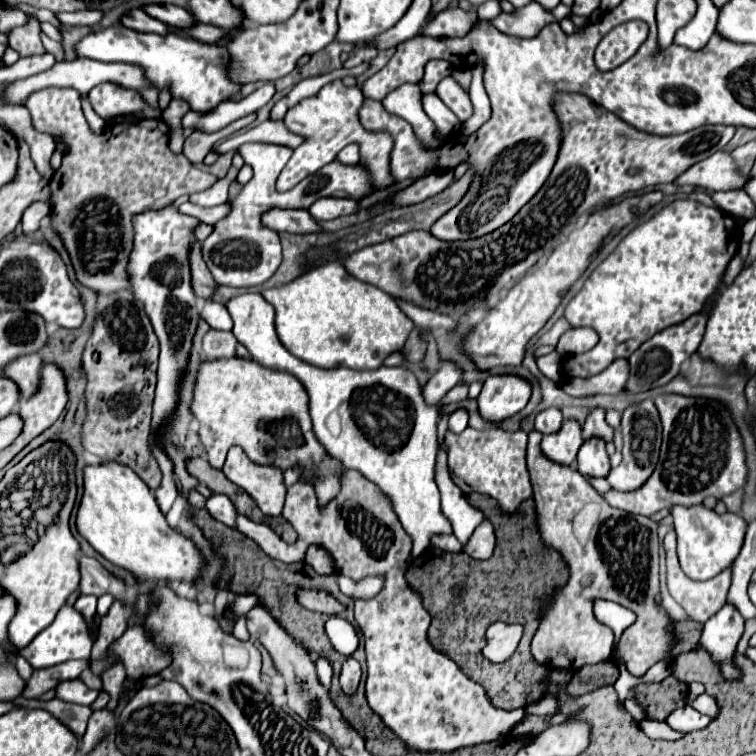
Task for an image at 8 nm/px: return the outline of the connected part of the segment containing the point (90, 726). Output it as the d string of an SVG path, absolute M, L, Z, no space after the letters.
M100 709L100 711L94 711L88 719L86 733L82 737L82 755L86 755L104 735L110 727L116 725L116 719L114 719L114 713L106 711L106 709Z

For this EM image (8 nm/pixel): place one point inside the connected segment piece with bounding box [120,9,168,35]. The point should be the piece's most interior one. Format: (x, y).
(136, 19)

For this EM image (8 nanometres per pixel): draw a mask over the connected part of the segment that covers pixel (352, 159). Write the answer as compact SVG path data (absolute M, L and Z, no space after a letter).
M356 145L344 147L344 149L338 153L336 159L338 159L342 165L356 165L356 163L358 163L358 149L356 149Z

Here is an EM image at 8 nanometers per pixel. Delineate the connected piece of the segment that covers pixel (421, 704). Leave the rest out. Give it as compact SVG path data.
M232 447L228 451L228 457L226 457L222 471L234 485L238 485L248 495L252 495L254 501L258 503L258 507L266 515L280 515L282 513L282 517L296 529L298 539L296 539L294 552L286 552L288 551L288 543L284 543L268 525L254 523L244 515L236 517L236 529L240 533L244 533L248 539L252 539L272 559L286 564L304 562L306 549L310 545L318 545L330 553L336 571L340 575L350 577L352 581L360 581L360 579L370 577L370 575L382 575L384 577L384 587L378 595L374 595L372 599L354 599L354 617L356 617L356 623L360 625L360 631L364 635L364 649L366 649L366 661L368 661L366 699L368 699L370 707L382 717L382 721L402 741L406 741L406 745L410 749L456 751L460 747L496 741L496 739L508 735L508 731L522 721L522 717L524 717L522 709L504 711L504 709L494 707L482 685L464 677L464 673L460 671L460 667L454 661L448 661L446 655L438 653L428 643L426 631L430 625L430 615L422 607L420 595L414 593L408 587L408 583L404 581L404 569L410 563L412 541L410 541L408 533L404 531L404 527L400 525L400 521L398 521L396 513L392 511L392 507L388 505L388 501L384 501L384 497L380 497L376 493L376 487L370 481L364 481L364 477L360 477L360 473L356 473L356 471L344 469L344 473L340 475L338 495L328 505L320 507L312 483L300 483L298 481L296 485L288 487L288 493L286 493L284 471L280 467L274 467L274 465L264 467L264 465L250 461L240 447Z

